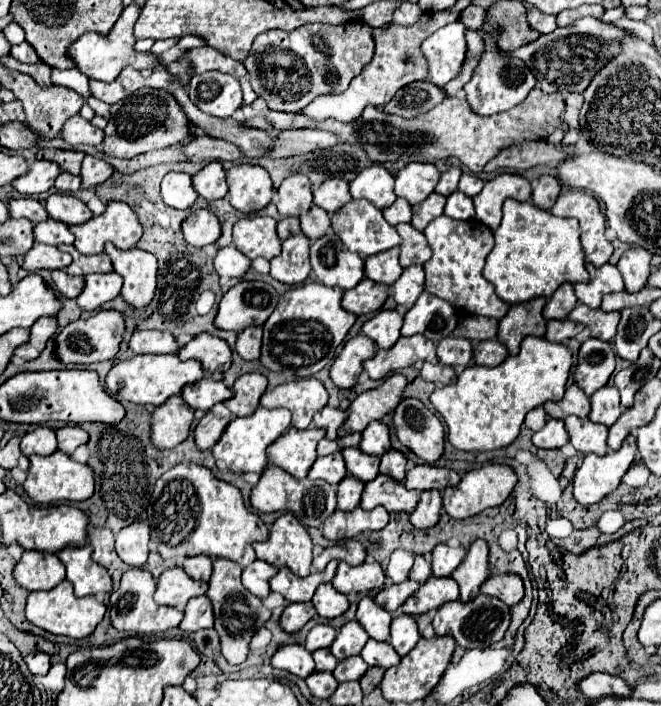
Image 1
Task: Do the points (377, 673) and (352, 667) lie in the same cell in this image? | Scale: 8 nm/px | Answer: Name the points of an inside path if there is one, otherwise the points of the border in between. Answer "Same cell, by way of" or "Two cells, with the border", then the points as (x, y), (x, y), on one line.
Two cells, with the border (359, 681), (361, 679), (361, 676), (363, 676), (363, 674), (365, 674), (365, 672), (368, 670), (368, 667)

